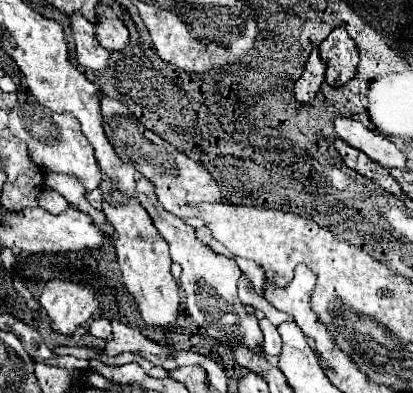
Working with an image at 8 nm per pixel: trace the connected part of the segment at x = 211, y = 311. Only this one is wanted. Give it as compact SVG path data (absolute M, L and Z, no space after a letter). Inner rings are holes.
M144 177L137 179L137 191L135 197L141 201L141 205L147 209L151 215L157 231L165 237L165 241L171 247L171 259L183 267L179 285L185 291L185 305L195 323L205 330L214 339L219 339L223 343L241 343L245 347L255 347L261 351L263 335L257 325L257 317L247 315L239 297L237 297L237 281L241 277L241 269L237 267L235 259L215 253L209 245L201 243L195 235L195 227L183 223L175 215L167 213L155 195L155 185Z

